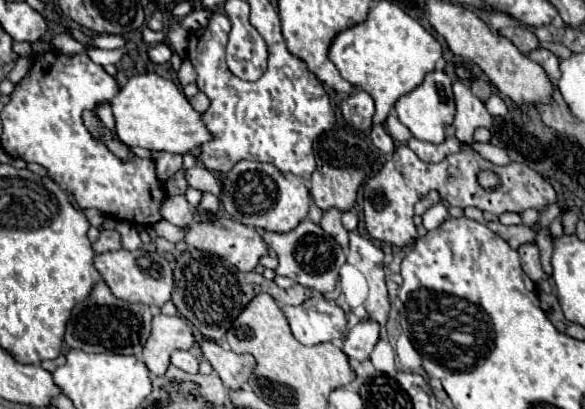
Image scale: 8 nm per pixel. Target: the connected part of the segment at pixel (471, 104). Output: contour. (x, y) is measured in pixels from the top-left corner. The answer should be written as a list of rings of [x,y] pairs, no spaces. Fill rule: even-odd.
[[[453,81],[453,93],[455,93],[455,103],[457,103],[457,113],[455,113],[455,137],[459,141],[473,141],[473,133],[477,127],[491,129],[493,117],[485,109],[485,105],[471,93],[471,89],[461,83]]]

